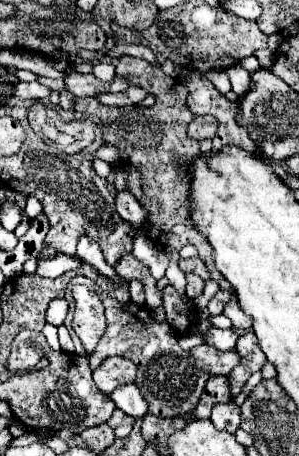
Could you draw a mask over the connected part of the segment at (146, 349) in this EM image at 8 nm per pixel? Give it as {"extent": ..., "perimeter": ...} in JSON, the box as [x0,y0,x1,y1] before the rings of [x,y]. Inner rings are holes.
{"extent":[64,276,209,417],"perimeter":[[[85,276],[74,277],[69,282],[65,292],[65,299],[69,304],[69,310],[64,325],[68,328],[73,340],[75,346],[74,353],[85,355],[82,343],[71,327],[71,320],[74,315],[72,289],[77,283],[82,283],[92,287],[94,290],[99,290],[99,295],[101,295],[103,305],[105,305],[105,317],[107,317],[107,333],[99,341],[95,353],[89,355],[91,369],[97,369],[105,361],[105,357],[109,357],[109,355],[127,357],[127,359],[131,359],[137,365],[135,385],[139,387],[139,391],[147,399],[151,415],[155,415],[155,417],[181,417],[185,413],[191,413],[193,407],[199,403],[201,393],[205,391],[205,383],[207,383],[209,375],[205,371],[197,369],[197,365],[193,363],[193,357],[189,355],[189,351],[183,351],[179,347],[179,339],[171,331],[169,323],[167,321],[163,321],[163,323],[155,321],[155,317],[149,313],[147,307],[135,305],[133,301],[119,303],[119,301],[111,299],[93,280]]]}

